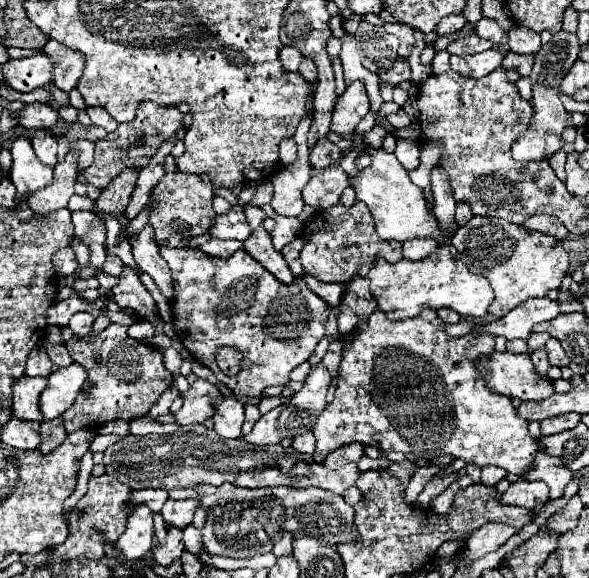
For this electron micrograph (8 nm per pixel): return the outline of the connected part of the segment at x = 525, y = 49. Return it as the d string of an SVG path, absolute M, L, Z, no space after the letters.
M521 25L511 27L511 31L509 31L509 49L513 53L537 55L539 47L541 47L541 41L539 41L537 33L533 33L531 29L521 27Z

